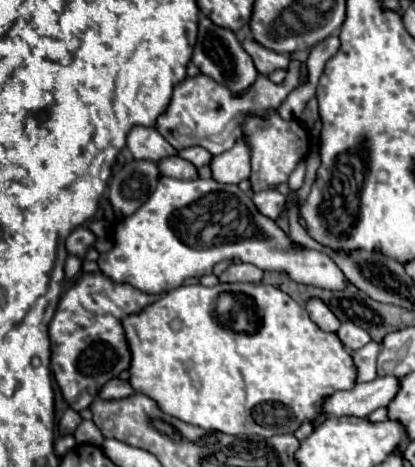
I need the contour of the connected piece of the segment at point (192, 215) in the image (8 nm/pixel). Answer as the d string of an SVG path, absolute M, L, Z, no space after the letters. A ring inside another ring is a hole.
M160 176L160 182L152 196L130 216L118 220L114 226L114 246L100 254L98 266L106 278L110 278L116 284L132 284L144 294L160 294L174 290L182 286L186 278L202 278L206 274L212 274L214 264L226 260L226 258L236 258L242 262L250 262L262 270L274 270L274 272L284 272L288 274L294 282L304 282L304 284L314 284L318 288L328 288L328 290L346 290L348 280L342 274L342 270L336 266L336 262L326 256L324 252L318 250L308 250L308 248L298 248L280 228L274 220L262 216L250 194L242 192L236 184L220 184L210 180L178 180L178 178L168 178Z

